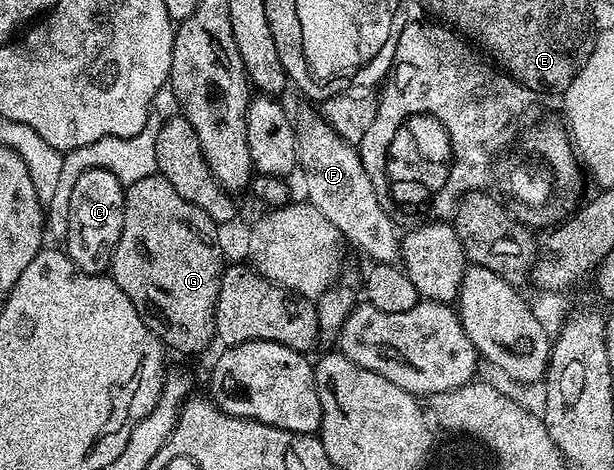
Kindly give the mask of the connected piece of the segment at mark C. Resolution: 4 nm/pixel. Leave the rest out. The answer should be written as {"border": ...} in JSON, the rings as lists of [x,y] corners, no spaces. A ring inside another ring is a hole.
{"border":[[[86,170],[75,181],[69,199],[68,233],[64,251],[81,273],[105,274],[124,227],[126,189],[111,171]]]}

